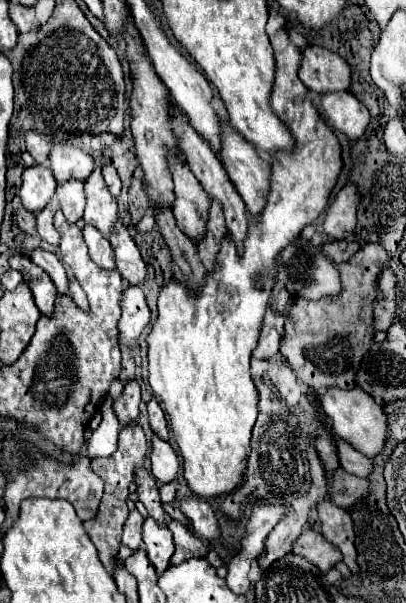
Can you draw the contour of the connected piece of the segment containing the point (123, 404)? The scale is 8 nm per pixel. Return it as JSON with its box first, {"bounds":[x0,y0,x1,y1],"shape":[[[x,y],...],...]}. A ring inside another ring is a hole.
{"bounds":[113,381,141,425],"shape":[[[133,381],[123,389],[123,395],[113,403],[113,411],[119,417],[121,425],[127,425],[131,421],[137,419],[139,415],[139,403],[141,403],[141,395],[139,395],[139,385]]]}

